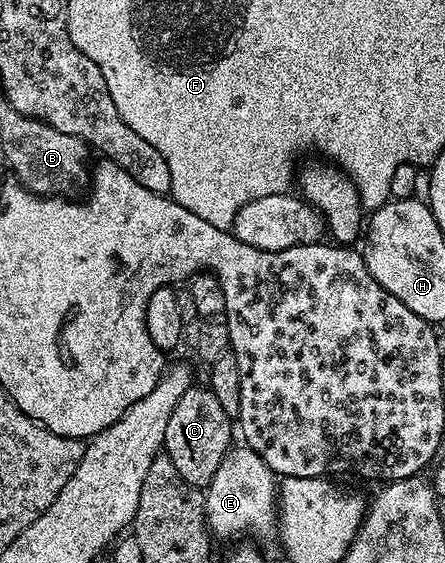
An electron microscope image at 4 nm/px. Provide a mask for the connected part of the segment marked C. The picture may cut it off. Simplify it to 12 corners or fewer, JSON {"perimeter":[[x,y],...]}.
{"perimeter":[[194,385],[175,401],[164,454],[191,486],[209,486],[235,423]]}

